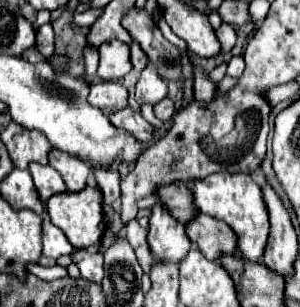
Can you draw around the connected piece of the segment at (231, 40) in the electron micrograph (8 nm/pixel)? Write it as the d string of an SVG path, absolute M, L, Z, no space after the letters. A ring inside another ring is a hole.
M221 24L217 30L215 30L215 34L217 34L217 38L219 38L219 42L221 42L221 52L223 54L227 54L233 46L235 46L235 30L233 30L233 26L229 26L229 24Z

